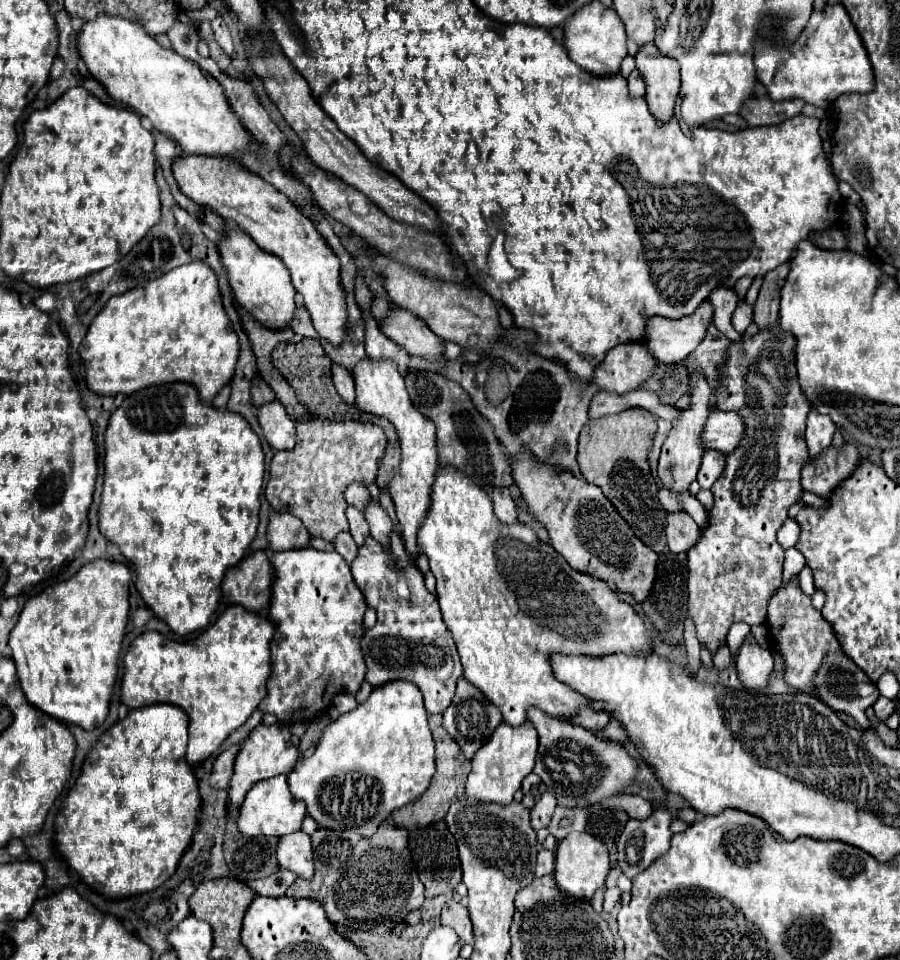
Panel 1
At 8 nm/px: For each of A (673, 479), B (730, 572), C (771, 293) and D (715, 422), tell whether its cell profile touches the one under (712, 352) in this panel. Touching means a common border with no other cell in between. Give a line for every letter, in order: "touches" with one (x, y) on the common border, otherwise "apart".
A: touches (704, 380)
B: touches (721, 369)
C: apart
D: apart

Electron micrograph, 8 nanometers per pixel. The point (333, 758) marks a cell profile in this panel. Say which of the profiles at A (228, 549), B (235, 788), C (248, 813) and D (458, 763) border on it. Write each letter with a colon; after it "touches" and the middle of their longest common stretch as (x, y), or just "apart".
A: apart
B: touches (293, 766)
C: touches (296, 797)
D: touches (433, 774)

